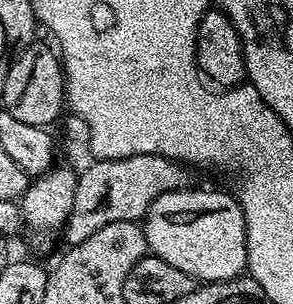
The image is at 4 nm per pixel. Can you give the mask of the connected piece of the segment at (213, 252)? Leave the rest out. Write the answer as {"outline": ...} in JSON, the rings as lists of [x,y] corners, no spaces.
{"outline":[[[174,189],[165,195],[157,195],[141,224],[147,240],[147,248],[154,256],[165,259],[165,263],[193,275],[196,282],[228,281],[240,276],[247,267],[247,240],[245,239],[245,215],[238,200],[215,189]]]}

